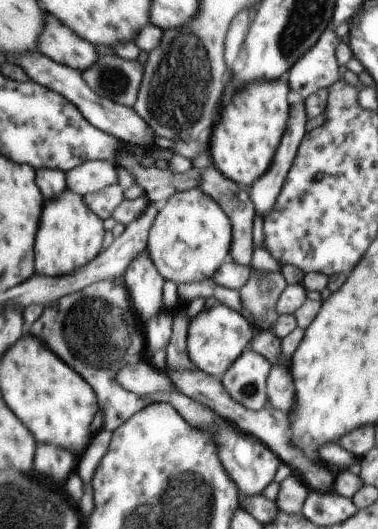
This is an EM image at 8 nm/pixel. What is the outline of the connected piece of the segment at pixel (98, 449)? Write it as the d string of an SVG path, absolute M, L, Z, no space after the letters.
M101 430L99 433L93 435L89 445L85 448L82 456L79 459L77 469L79 469L80 476L83 477L85 484L91 484L95 471L101 463L101 459L105 457L109 451L114 432L112 430Z

